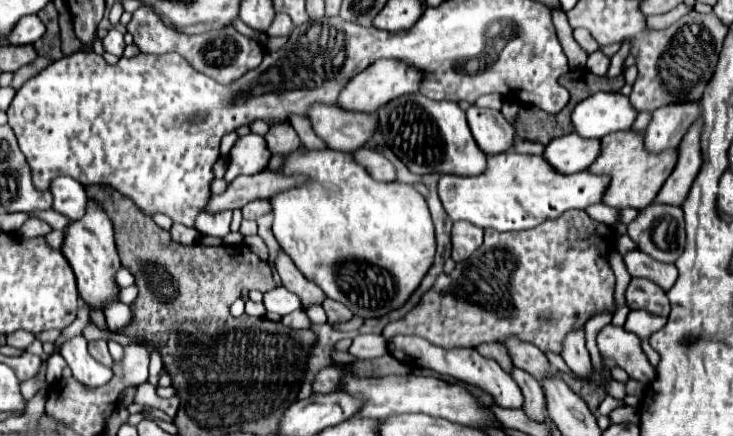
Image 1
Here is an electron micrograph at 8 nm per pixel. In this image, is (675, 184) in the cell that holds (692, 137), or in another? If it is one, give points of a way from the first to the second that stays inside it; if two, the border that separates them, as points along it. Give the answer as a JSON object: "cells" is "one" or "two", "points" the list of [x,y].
{"cells":"one","points":[[684,165]]}

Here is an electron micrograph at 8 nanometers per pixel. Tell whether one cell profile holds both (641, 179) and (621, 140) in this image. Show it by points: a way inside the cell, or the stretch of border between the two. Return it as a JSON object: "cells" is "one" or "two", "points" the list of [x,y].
{"cells":"one","points":[[630,168]]}

